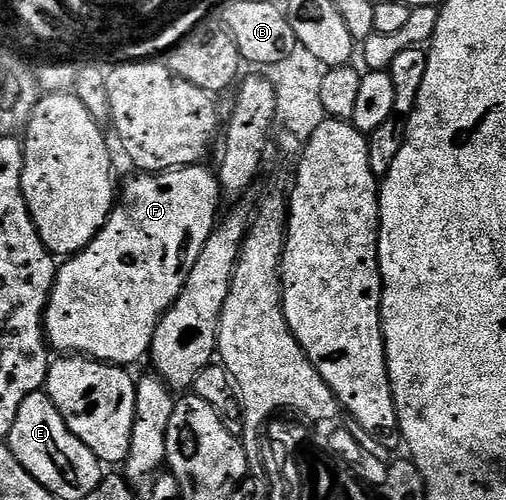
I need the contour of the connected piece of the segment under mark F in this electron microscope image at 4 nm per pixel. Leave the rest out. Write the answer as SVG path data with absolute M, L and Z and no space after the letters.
M195 164L192 166L179 166L161 172L142 172L137 175L139 178L132 179L123 190L121 187L120 201L111 210L106 227L95 236L92 244L88 244L79 254L65 259L58 266L58 275L54 277L54 287L46 305L45 325L49 345L55 351L58 349L58 352L65 352L70 356L85 356L93 358L95 362L108 362L112 366L121 366L123 368L133 367L133 362L138 362L141 358L145 359L149 355L152 336L156 332L160 320L166 315L170 305L182 295L184 284L188 280L188 272L192 272L192 268L196 264L208 236L213 232L220 218L220 213L218 214L218 198L220 199L218 175L213 169L205 170L204 167L205 165Z

